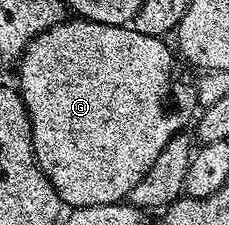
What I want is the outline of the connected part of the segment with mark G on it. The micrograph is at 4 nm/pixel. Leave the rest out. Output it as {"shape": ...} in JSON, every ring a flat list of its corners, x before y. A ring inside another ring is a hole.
{"shape":[[67,19,40,34,23,53,17,66,16,88,30,116,38,166,60,195,63,206,79,209,100,203,125,202,132,187,136,187,148,167,156,163,156,155,187,128,186,124,195,120,199,108,195,82,192,77,190,81,182,70,183,62,166,43,160,37,140,35,140,31,130,25]]}

